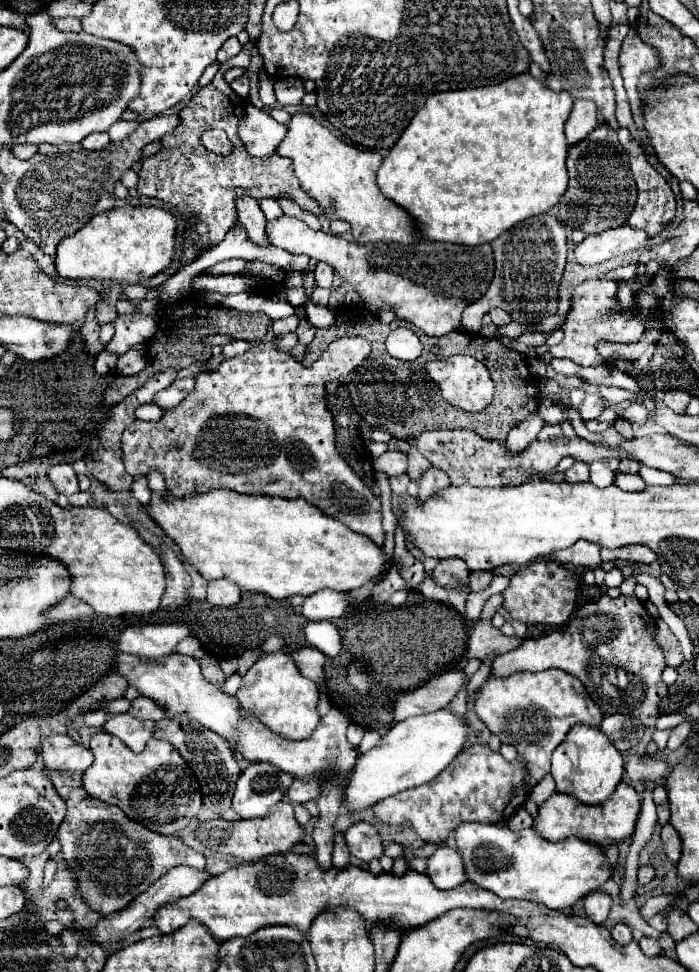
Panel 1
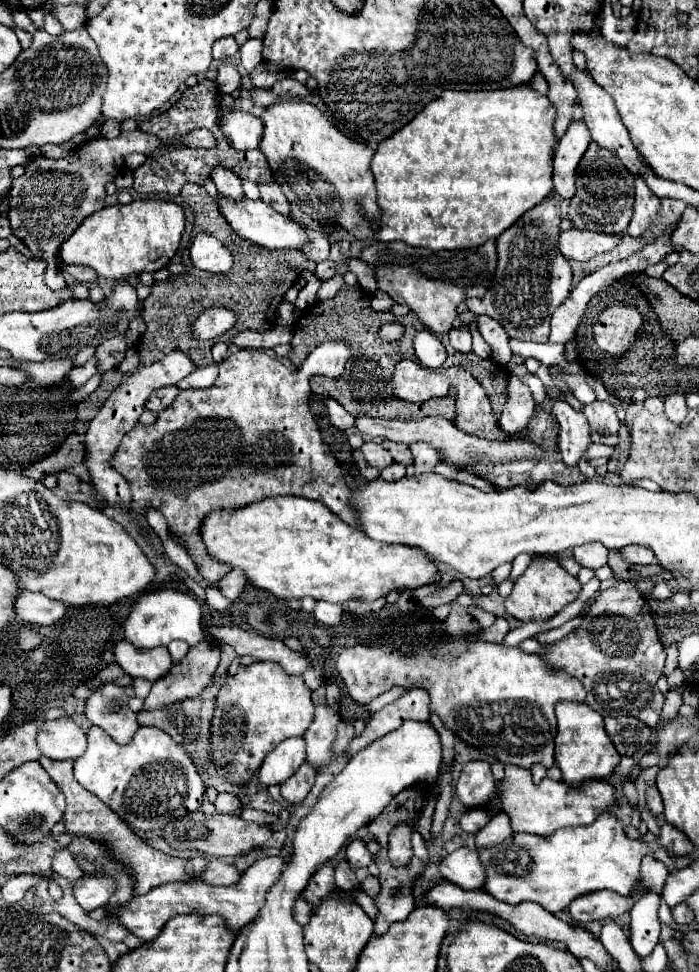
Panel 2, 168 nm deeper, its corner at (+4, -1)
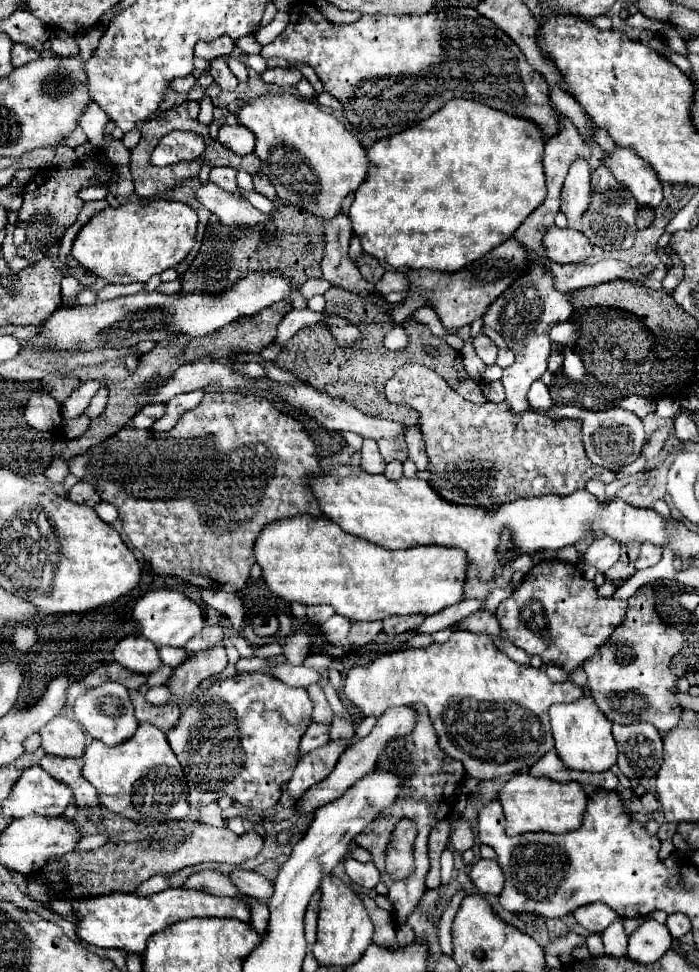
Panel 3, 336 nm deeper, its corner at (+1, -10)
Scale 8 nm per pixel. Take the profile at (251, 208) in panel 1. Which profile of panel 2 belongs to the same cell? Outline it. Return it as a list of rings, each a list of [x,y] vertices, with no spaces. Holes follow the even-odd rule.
[[[223,167],[215,169],[215,175],[211,175],[211,181],[217,185],[219,193],[233,199],[233,201],[241,201],[243,195],[243,187],[241,187],[241,179],[233,175],[233,171],[227,171]]]

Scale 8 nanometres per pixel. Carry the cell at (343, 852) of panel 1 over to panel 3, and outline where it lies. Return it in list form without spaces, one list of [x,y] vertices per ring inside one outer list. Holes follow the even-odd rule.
[[[362,894],[362,900],[364,900],[364,906],[370,914],[372,924],[374,924],[374,944],[384,946],[388,950],[398,948],[398,944],[396,944],[396,924],[392,920],[392,916],[386,910],[380,910],[370,896]]]

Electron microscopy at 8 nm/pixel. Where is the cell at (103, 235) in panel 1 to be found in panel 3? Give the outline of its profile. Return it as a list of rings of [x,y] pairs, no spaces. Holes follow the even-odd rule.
[[[148,200],[126,202],[118,208],[108,206],[92,216],[78,232],[72,256],[92,274],[112,284],[146,282],[154,274],[178,266],[194,246],[198,216],[182,202]]]

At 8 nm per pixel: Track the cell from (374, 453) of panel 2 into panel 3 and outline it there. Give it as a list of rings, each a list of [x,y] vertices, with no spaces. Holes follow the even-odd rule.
[[[364,440],[360,454],[362,454],[362,460],[360,460],[362,470],[366,470],[368,474],[382,474],[384,472],[386,462],[378,452],[376,440]]]

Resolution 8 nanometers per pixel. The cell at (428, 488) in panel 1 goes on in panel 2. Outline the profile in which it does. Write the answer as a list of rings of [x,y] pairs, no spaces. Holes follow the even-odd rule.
[[[415,443],[409,449],[413,453],[413,461],[415,461],[415,471],[417,473],[435,471],[435,465],[441,461],[437,451],[433,447],[427,447],[425,443]]]

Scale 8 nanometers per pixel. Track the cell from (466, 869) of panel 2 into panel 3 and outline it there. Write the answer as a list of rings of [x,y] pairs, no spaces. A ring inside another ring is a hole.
[[[480,860],[472,866],[470,880],[476,884],[476,888],[484,894],[496,894],[504,888],[504,874],[496,860]]]

